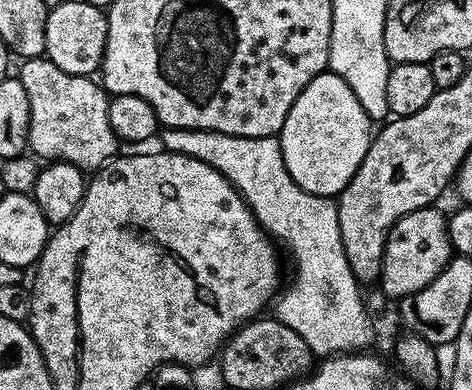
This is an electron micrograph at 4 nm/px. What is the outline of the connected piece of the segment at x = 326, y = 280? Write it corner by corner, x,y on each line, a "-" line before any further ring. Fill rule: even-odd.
165,129
160,134
160,141
160,148
164,152
187,155
191,159
207,163
207,167
215,167
219,175
223,175
237,188
266,234
278,246
286,245
289,248
289,253
293,256
293,278
286,289
284,286
276,294
277,320
291,327
291,331
296,331
302,337
303,343
307,343
307,347
311,347
314,355
321,359
360,353
370,348
369,344
373,341
373,325
369,322
371,314
365,308
362,286
351,271
351,263
347,263
347,251
343,251
343,235
339,235
336,200
311,195
311,191
303,191
303,187
299,187
299,183
291,179
283,163
280,140
276,136
240,137
226,133
208,133
206,129

